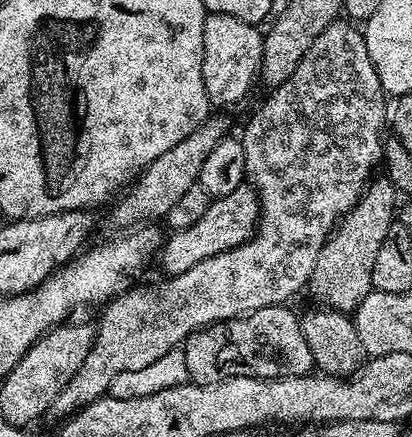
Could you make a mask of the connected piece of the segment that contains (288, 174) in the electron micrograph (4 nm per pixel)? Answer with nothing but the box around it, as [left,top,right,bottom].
[46,21,389,421]

